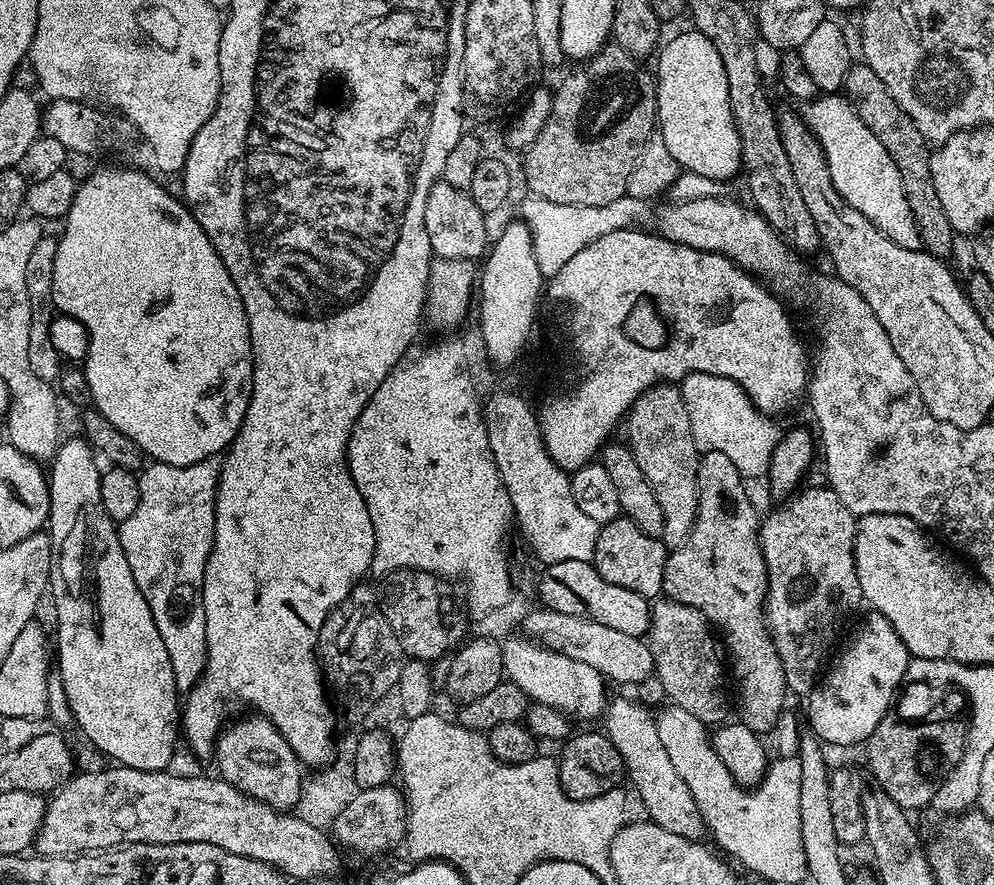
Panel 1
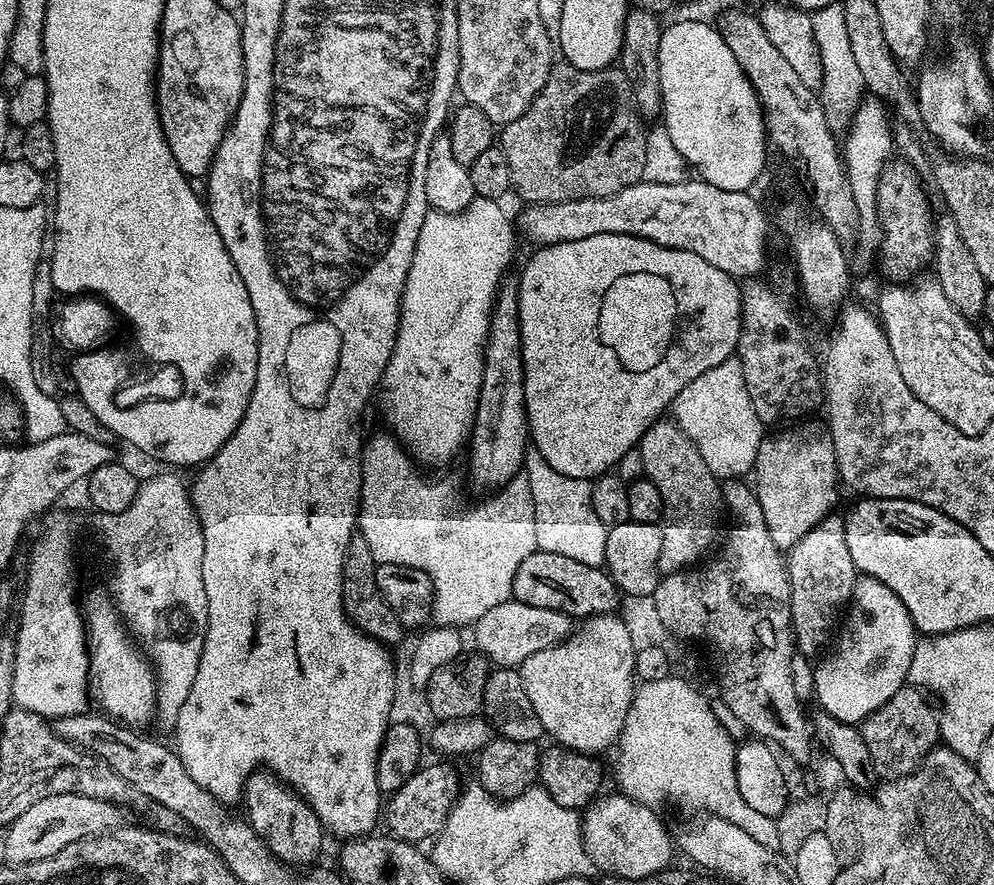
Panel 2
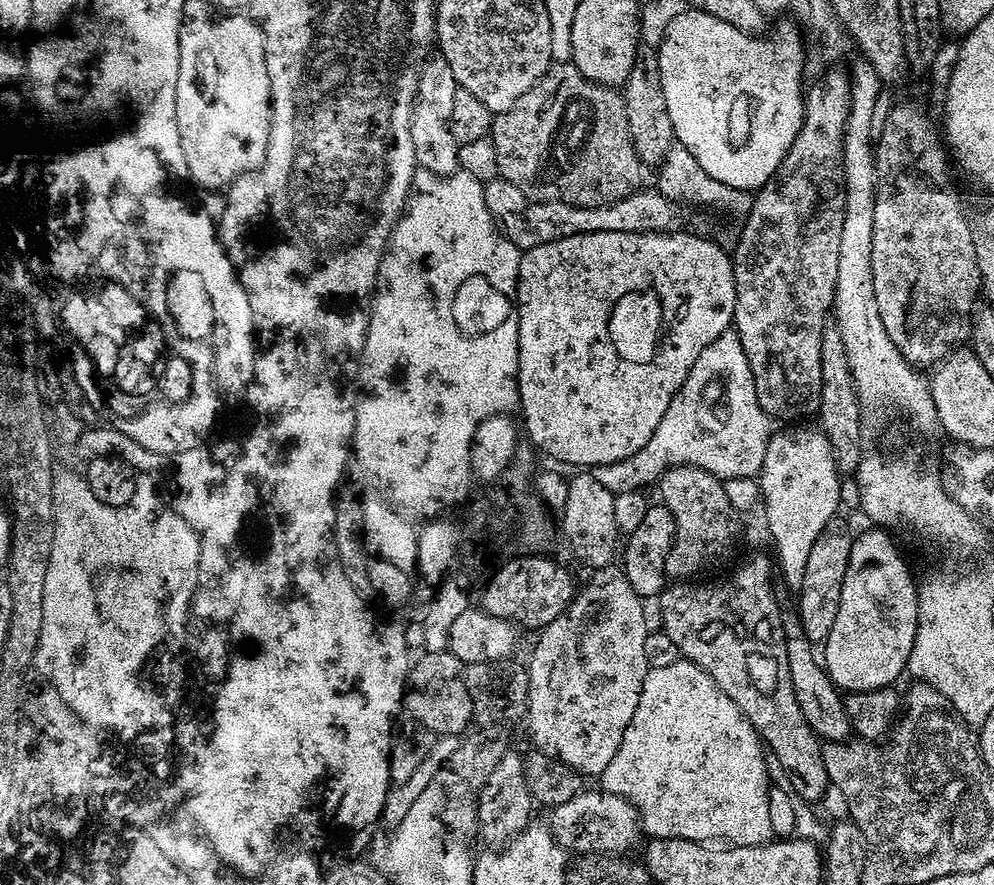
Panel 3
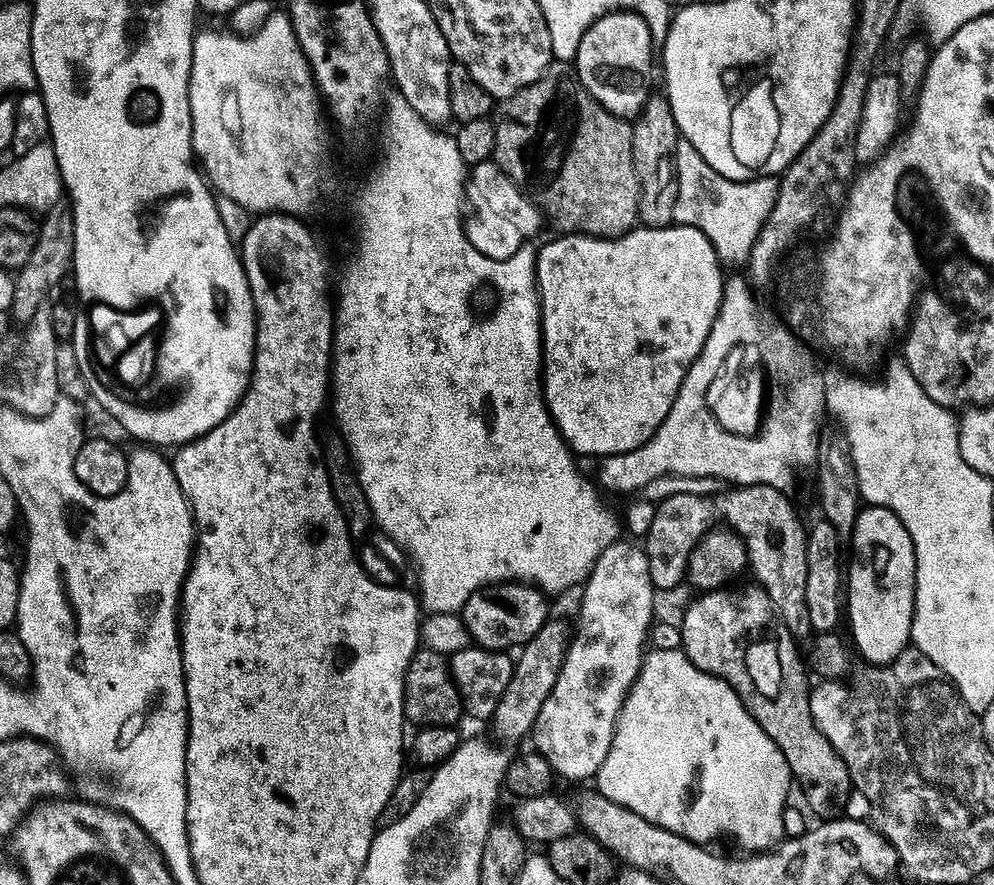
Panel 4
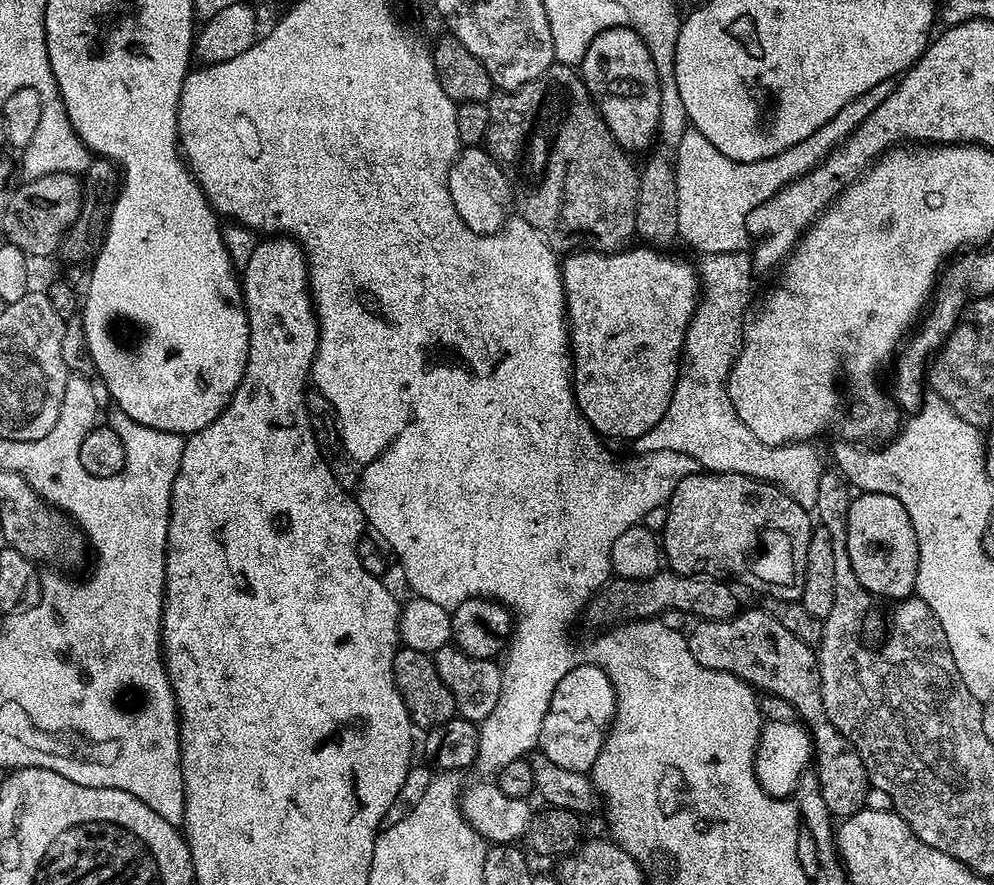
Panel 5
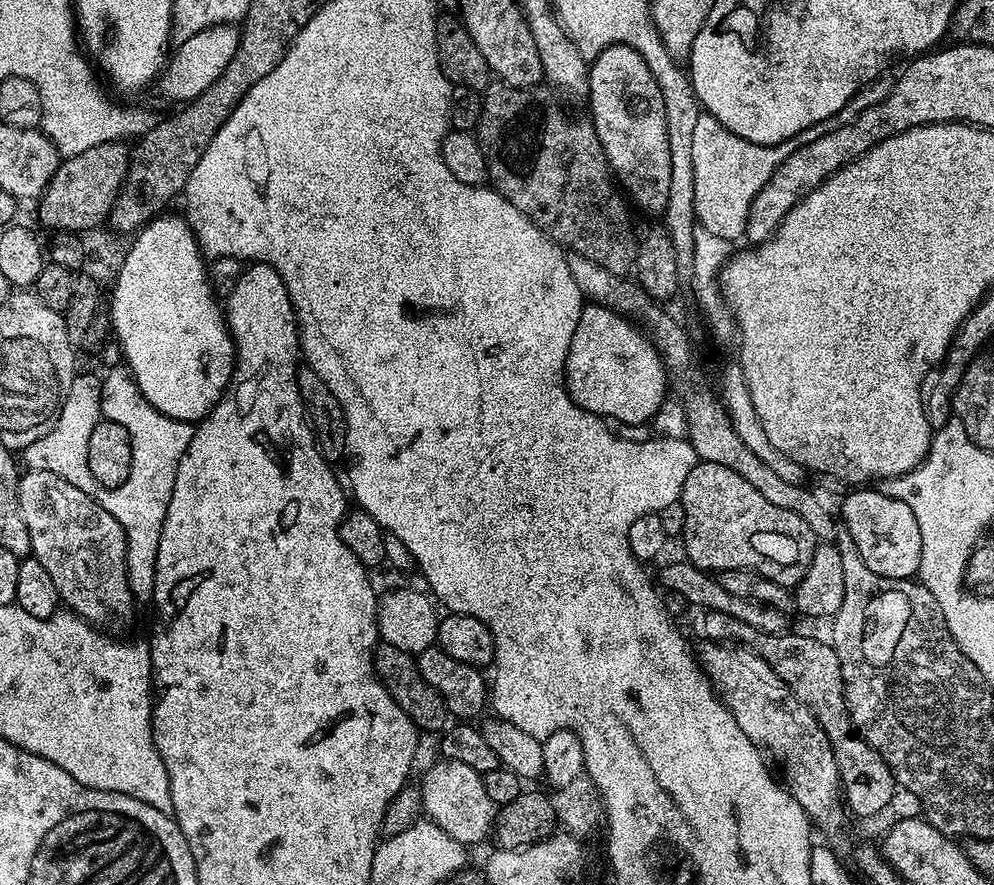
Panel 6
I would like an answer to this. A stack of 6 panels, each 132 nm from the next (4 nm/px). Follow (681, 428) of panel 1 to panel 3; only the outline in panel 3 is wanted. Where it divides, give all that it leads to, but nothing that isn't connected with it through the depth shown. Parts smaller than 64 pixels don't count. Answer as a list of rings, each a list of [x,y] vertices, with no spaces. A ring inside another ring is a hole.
[[[680,465],[668,468],[660,477],[657,486],[661,503],[670,510],[675,520],[675,540],[670,552],[664,559],[664,573],[673,581],[684,582],[693,579],[700,572],[726,563],[734,554],[742,532],[742,516],[734,510],[730,498],[726,495],[723,481],[716,476],[692,465]]]

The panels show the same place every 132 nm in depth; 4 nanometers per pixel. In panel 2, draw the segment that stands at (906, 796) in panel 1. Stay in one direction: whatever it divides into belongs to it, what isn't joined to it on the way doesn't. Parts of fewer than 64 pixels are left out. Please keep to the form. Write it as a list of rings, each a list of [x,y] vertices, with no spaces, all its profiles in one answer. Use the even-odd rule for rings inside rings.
[[[905,686],[896,691],[894,698],[890,698],[890,702],[886,702],[878,710],[871,712],[859,725],[862,738],[866,738],[866,746],[870,749],[870,762],[874,762],[874,770],[881,781],[909,776],[924,763],[924,757],[937,747],[941,739],[941,721],[938,719],[937,709],[935,712],[924,699],[926,696],[921,689],[915,686]]]

